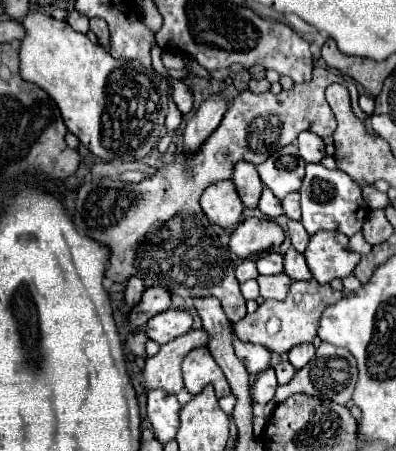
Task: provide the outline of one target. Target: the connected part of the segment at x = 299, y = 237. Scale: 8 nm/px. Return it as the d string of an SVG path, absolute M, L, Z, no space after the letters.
M288 221L288 237L290 237L290 241L292 241L292 247L294 247L296 251L304 253L310 235L306 233L306 229L302 227L300 221Z

